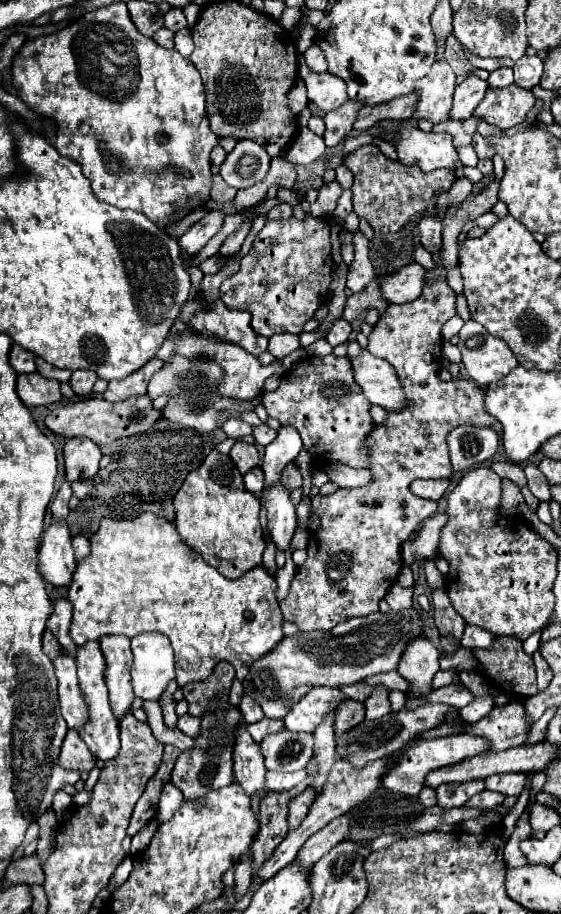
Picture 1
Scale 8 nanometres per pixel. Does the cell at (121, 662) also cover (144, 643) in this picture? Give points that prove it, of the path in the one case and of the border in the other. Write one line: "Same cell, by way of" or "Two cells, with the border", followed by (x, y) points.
Two cells, with the border (130, 639), (132, 650), (132, 666), (130, 669), (130, 675), (132, 678), (132, 687), (136, 697)

